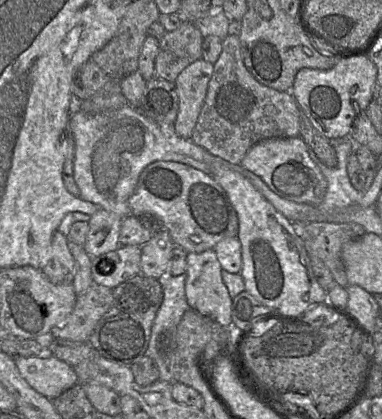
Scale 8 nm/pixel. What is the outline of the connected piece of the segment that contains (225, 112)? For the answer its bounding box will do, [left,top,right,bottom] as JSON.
[190,31,302,164]

